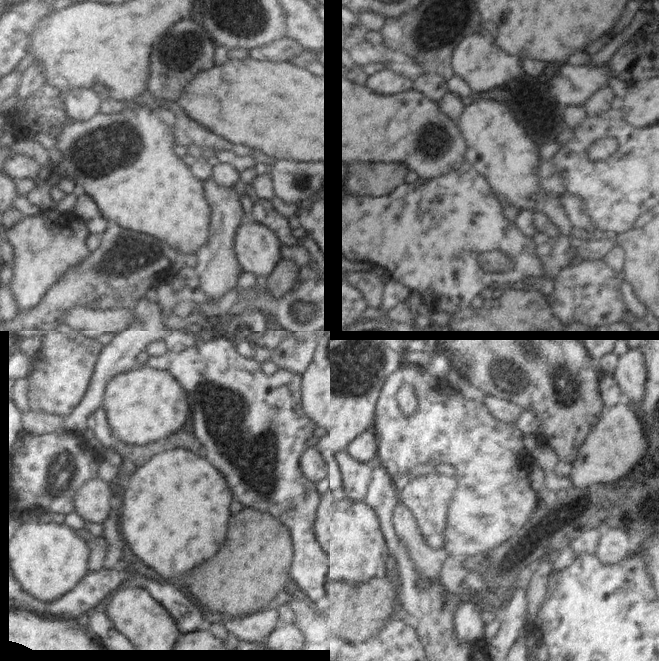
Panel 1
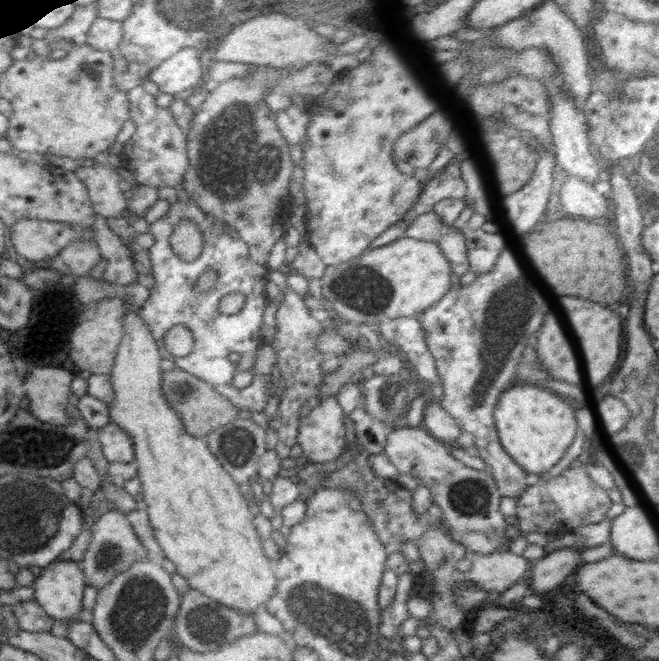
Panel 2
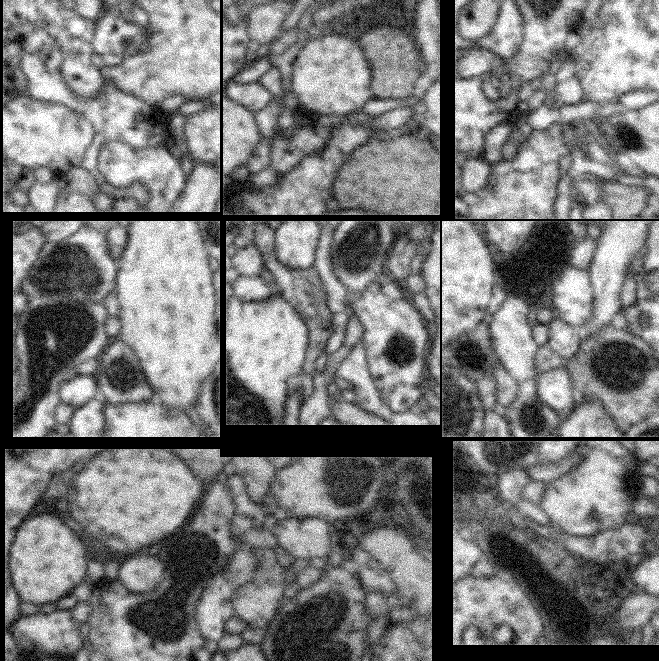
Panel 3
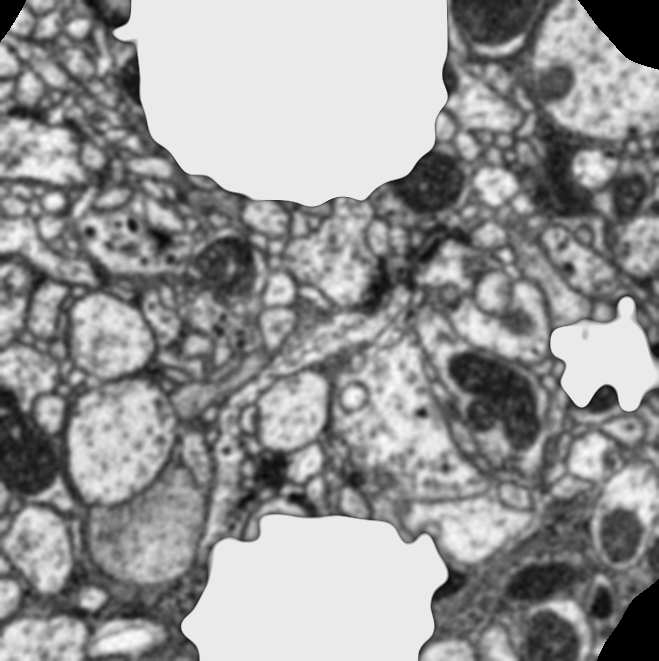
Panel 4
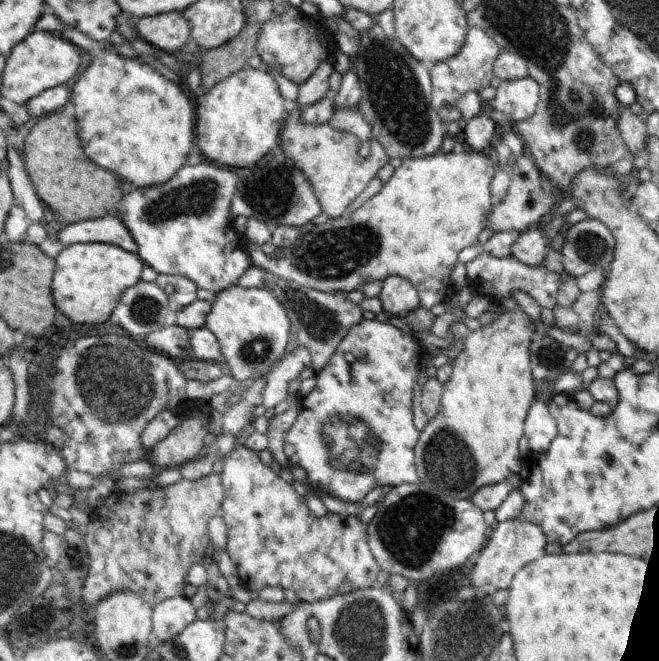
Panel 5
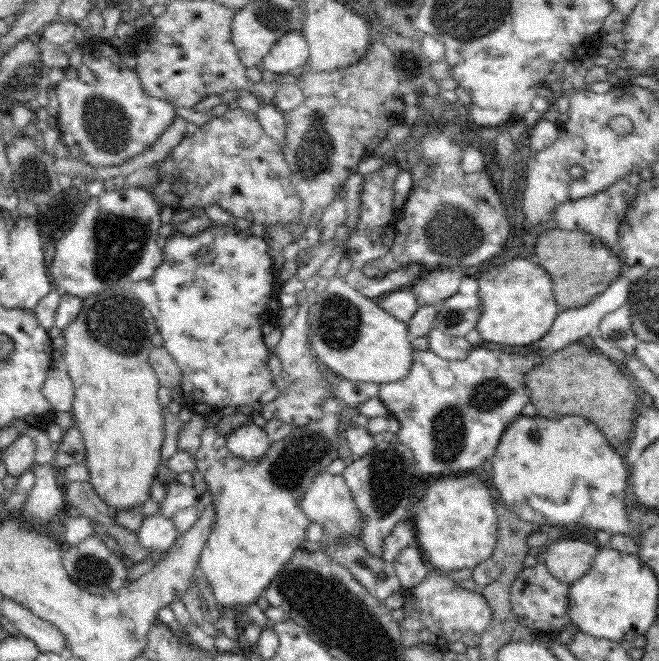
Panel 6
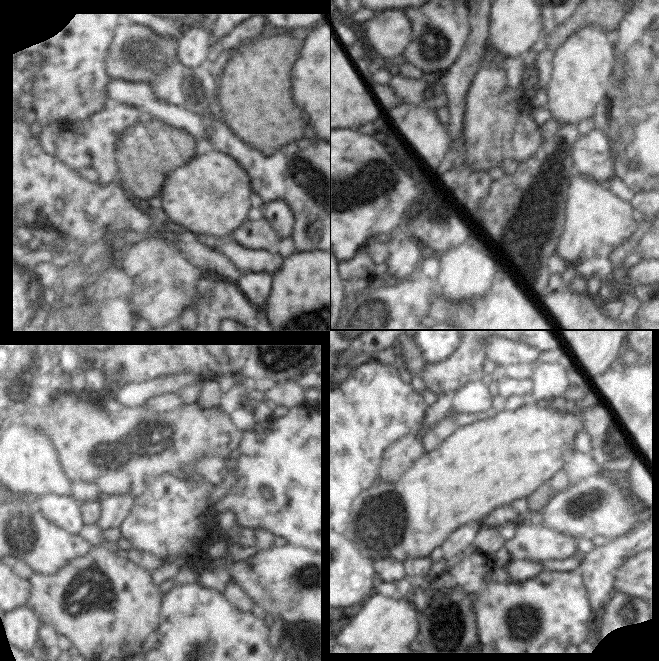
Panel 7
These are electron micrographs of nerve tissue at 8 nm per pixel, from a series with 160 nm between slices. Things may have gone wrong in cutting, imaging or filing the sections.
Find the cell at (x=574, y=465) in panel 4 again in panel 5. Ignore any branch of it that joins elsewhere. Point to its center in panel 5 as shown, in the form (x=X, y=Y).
(x=169, y=617)

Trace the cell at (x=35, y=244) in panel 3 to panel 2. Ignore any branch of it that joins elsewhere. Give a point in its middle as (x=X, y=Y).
(x=59, y=585)

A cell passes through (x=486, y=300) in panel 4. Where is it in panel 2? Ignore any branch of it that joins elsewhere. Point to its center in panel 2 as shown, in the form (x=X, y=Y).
(x=187, y=240)

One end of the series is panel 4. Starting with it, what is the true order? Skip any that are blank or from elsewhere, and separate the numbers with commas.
4, 3, 2, 1, 7, 6, 5

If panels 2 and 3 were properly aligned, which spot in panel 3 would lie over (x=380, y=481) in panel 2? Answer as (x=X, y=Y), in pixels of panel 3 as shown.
(x=331, y=296)

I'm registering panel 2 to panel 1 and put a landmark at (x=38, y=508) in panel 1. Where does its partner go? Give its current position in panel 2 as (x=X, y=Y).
(x=648, y=455)

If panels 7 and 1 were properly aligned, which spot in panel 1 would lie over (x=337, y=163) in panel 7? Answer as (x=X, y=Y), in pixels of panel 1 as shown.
(x=243, y=443)

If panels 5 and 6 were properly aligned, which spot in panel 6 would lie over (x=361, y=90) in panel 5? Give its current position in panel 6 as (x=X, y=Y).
(x=367, y=600)

